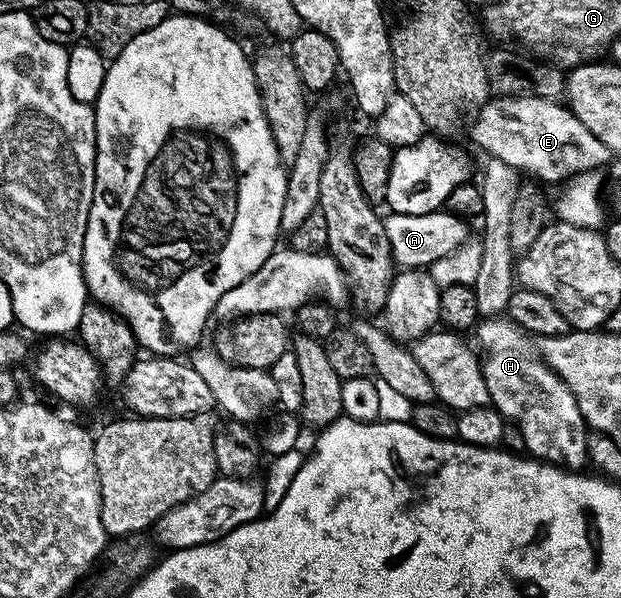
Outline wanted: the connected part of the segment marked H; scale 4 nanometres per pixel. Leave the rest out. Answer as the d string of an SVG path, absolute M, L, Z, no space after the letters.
M486 316L477 323L477 330L476 346L480 351L482 379L486 382L490 396L489 405L493 406L505 421L518 424L524 435L526 454L529 457L581 471L588 462L588 427L576 404L576 396L572 396L568 384L564 384L564 380L560 380L556 372L552 372L549 364L542 361L535 343L534 346L530 343L533 342L531 335L521 330L512 319L505 316Z

